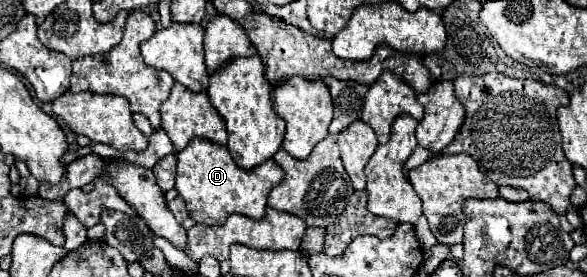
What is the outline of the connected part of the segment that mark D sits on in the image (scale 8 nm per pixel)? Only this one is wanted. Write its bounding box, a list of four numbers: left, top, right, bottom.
[176,138,284,224]

